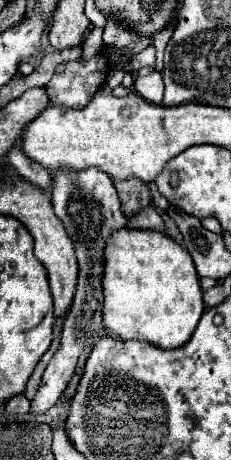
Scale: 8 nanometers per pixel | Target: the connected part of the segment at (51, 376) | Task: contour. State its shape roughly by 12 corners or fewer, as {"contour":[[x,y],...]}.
{"contour":[[53,175],[55,213],[79,261],[61,345],[31,413],[59,401],[103,329],[103,247],[125,227],[109,175]]}

